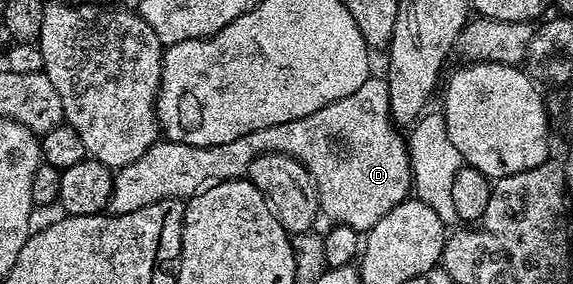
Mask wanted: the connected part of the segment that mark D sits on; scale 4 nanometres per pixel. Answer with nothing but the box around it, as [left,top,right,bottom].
[109,77,413,233]

